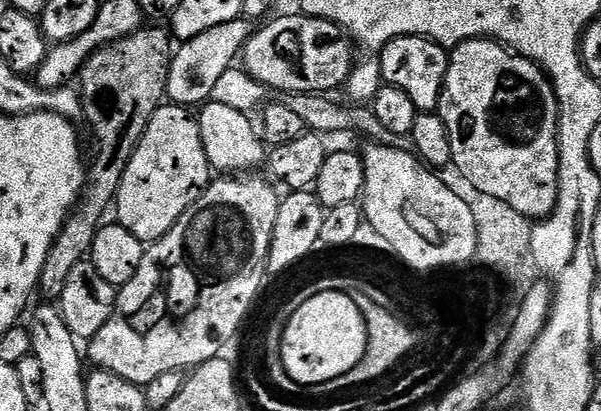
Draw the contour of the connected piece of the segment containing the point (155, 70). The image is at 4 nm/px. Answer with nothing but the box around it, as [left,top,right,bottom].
[39,28,173,302]

